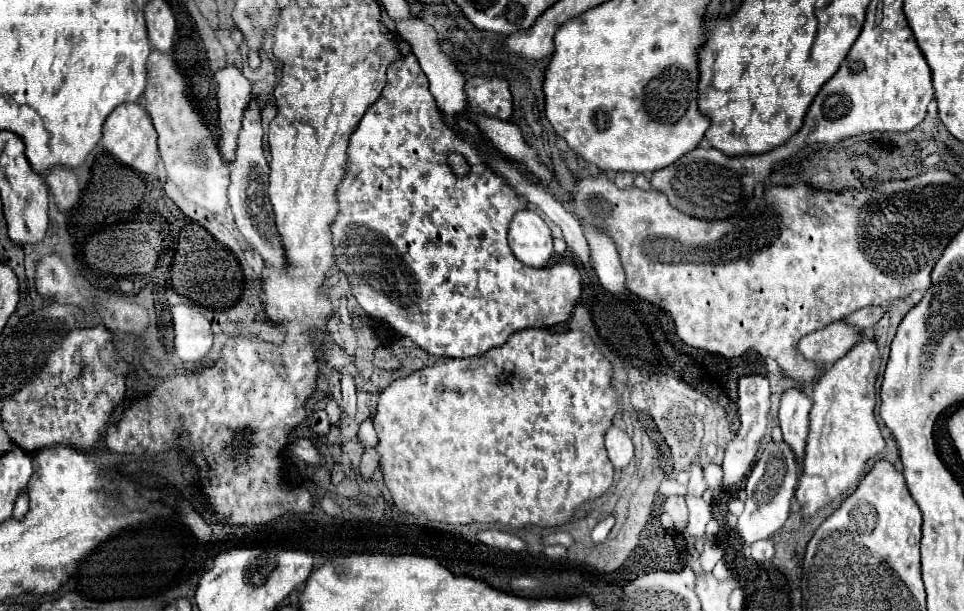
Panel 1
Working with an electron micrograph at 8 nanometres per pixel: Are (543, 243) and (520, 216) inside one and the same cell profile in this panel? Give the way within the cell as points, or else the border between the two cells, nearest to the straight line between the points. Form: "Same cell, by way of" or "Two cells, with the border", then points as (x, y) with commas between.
Same cell, by way of (530, 230)

